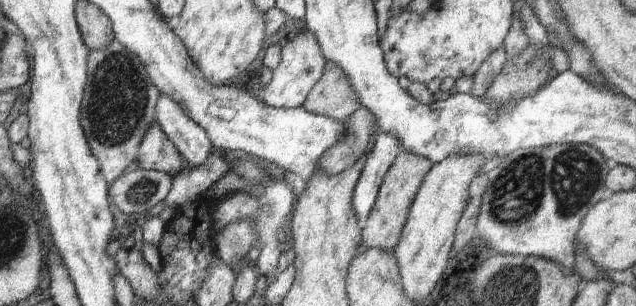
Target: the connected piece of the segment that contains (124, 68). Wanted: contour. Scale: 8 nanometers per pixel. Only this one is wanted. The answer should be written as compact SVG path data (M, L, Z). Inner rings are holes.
M113 39L101 50L90 50L87 64L87 80L84 84L80 108L80 123L89 148L99 161L101 174L104 176L105 182L110 185L116 178L134 166L145 131L156 120L155 107L160 92L151 82L151 77L139 57L116 39Z

